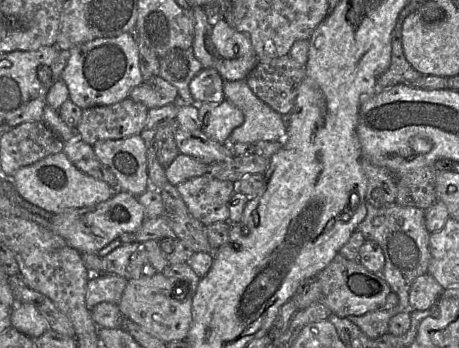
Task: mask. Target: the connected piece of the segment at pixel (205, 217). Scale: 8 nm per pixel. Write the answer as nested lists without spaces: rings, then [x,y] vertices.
[[[208,174],[188,179],[176,186],[192,216],[205,226],[229,222],[229,203],[235,184]]]

